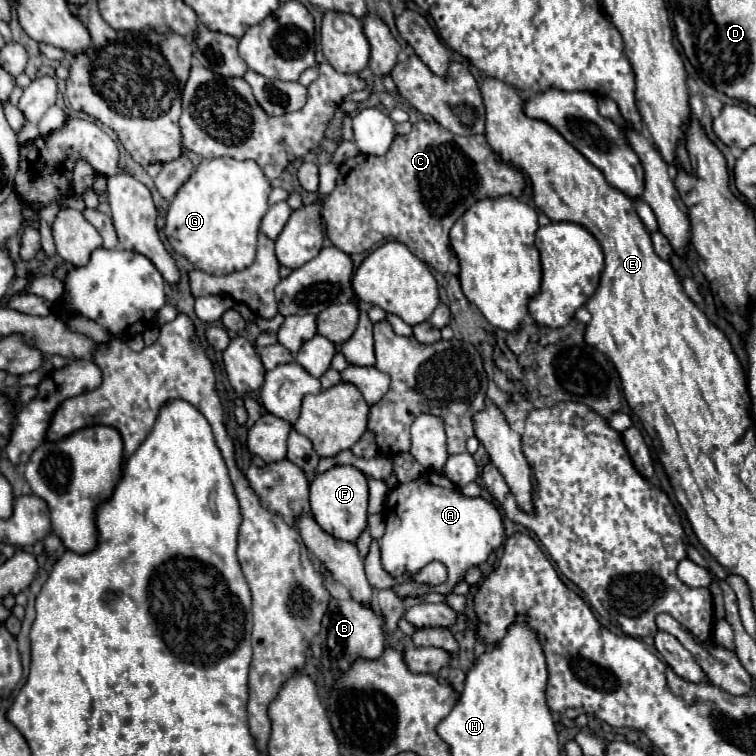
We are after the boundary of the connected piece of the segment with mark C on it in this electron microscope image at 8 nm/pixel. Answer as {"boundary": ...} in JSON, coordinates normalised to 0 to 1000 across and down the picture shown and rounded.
{"boundary":[[[556,159],[542,177],[521,183],[511,206],[474,204],[450,220],[447,243],[426,275],[426,294],[431,312],[452,333],[487,333],[519,312],[574,357],[606,362],[608,349],[593,320],[595,302],[630,267],[661,259],[690,262],[693,246],[693,230],[667,217],[643,180],[603,180],[574,159]]]}

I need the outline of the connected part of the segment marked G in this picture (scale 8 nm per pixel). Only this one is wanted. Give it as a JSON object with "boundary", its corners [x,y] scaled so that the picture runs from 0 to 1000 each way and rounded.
{"boundary":[[[286,209],[286,212],[267,212],[251,238],[238,249],[233,262],[225,270],[220,283],[217,307],[222,310],[222,320],[246,344],[257,349],[257,354],[272,362],[307,362],[328,354],[339,341],[339,317],[344,291],[354,278],[354,259],[357,259],[357,241],[347,230],[339,214],[333,212],[307,212],[307,209]]]}

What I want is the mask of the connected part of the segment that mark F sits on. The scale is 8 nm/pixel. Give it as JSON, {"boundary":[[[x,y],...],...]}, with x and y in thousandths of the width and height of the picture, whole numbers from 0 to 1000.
{"boundary":[[[442,616],[426,627],[418,627],[410,638],[410,677],[421,696],[458,717],[471,717],[484,698],[487,685],[487,638],[484,630],[468,616]]]}

